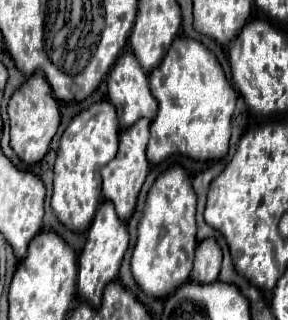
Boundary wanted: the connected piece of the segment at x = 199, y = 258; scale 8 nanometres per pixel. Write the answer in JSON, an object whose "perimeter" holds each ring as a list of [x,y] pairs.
{"perimeter":[[[207,238],[199,242],[195,250],[195,264],[193,264],[191,280],[201,282],[201,284],[215,282],[219,276],[219,270],[221,270],[221,248],[217,240]]]}

